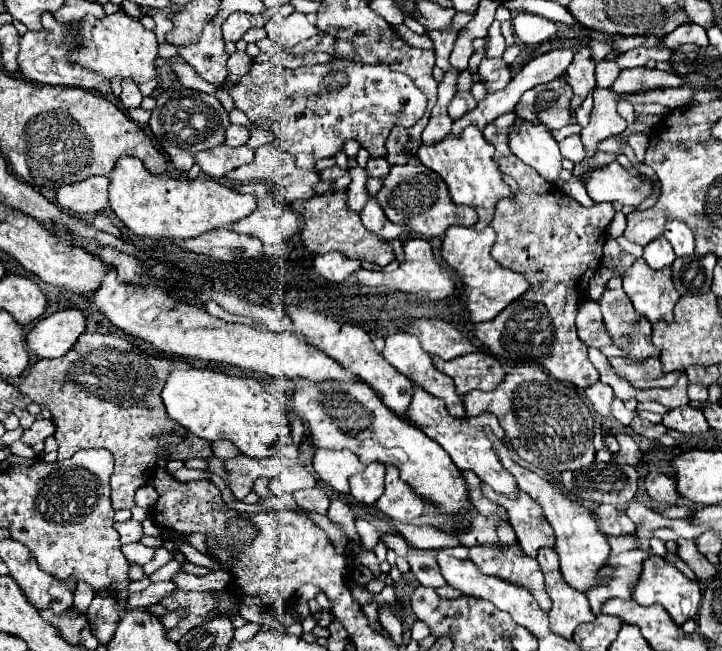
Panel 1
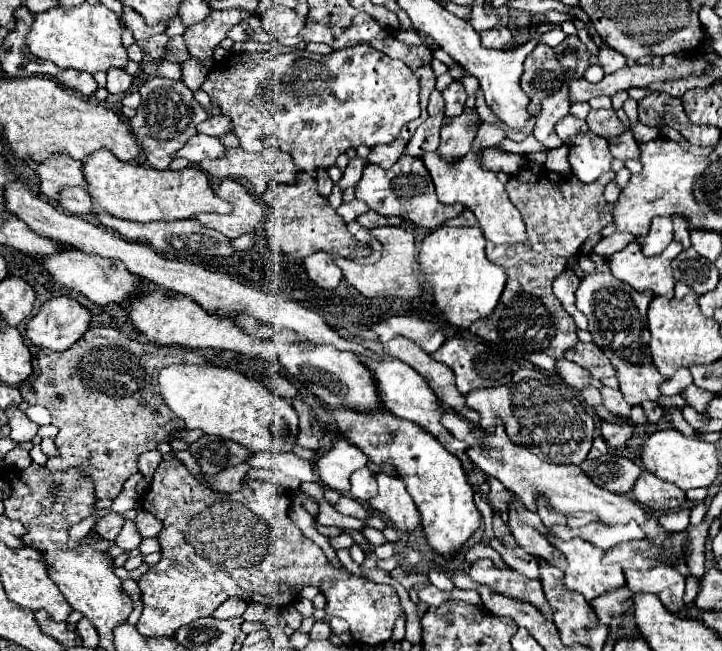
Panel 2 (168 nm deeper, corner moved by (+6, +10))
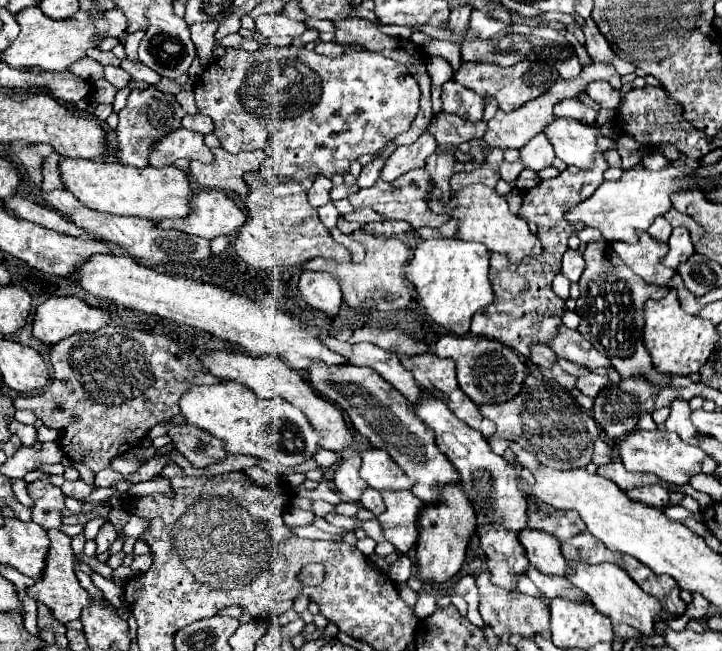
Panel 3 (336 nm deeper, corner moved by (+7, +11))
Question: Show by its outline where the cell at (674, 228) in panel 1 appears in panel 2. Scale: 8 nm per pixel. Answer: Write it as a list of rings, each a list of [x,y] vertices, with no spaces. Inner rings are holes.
[[[675,215],[675,217],[673,217],[673,229],[675,229],[673,239],[679,241],[685,249],[691,247],[691,241],[689,241],[689,223],[687,223],[687,219]]]

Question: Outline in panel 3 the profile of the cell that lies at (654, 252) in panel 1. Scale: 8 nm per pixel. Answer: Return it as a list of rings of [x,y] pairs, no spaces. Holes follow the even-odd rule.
[[[664,216],[656,218],[656,220],[652,222],[652,226],[648,228],[648,234],[650,234],[652,238],[660,240],[660,242],[666,242],[666,240],[670,238],[670,232],[672,232],[672,226],[670,226],[670,222],[668,222]]]

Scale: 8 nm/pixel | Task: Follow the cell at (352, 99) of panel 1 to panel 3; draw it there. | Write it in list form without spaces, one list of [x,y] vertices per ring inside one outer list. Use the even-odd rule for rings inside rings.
[[[262,46],[256,52],[226,48],[226,54],[220,60],[204,68],[194,94],[198,112],[214,120],[214,134],[226,152],[238,154],[242,150],[264,150],[266,158],[260,164],[258,176],[266,184],[272,186],[284,178],[292,178],[306,190],[312,186],[316,174],[328,178],[346,174],[358,156],[380,152],[388,140],[394,140],[408,130],[416,118],[420,100],[416,80],[410,76],[408,68],[396,60],[368,50],[348,50],[342,58],[328,58],[296,46]]]

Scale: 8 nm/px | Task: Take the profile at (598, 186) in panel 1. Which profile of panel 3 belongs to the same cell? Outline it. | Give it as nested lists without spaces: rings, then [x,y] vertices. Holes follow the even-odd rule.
[[[554,118],[542,132],[548,136],[548,142],[554,146],[554,152],[562,162],[584,170],[592,166],[592,156],[594,152],[598,152],[598,134],[618,138],[612,128],[610,132],[610,126],[590,128],[578,120],[568,118]]]

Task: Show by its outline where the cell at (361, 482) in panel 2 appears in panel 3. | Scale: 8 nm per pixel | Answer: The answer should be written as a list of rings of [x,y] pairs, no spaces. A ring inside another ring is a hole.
[[[366,488],[366,490],[362,492],[362,500],[360,500],[360,504],[362,504],[366,510],[370,510],[374,516],[380,516],[380,514],[384,512],[382,496],[380,496],[380,492],[374,490],[374,488]]]

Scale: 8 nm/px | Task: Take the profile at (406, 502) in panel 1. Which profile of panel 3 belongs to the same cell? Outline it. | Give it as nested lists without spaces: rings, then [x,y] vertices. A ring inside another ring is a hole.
[[[410,490],[382,492],[386,512],[378,516],[384,538],[394,544],[398,554],[408,554],[418,540],[418,516],[426,506]]]

